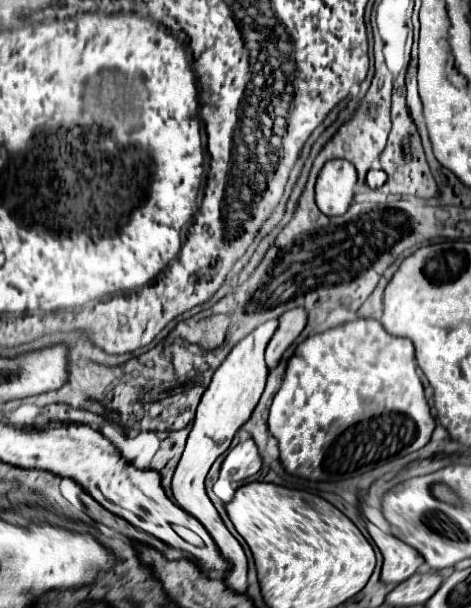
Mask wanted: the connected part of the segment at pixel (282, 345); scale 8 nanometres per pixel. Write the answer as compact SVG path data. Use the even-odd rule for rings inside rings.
M291 309L281 315L279 329L271 337L265 351L265 361L269 369L273 369L279 363L283 351L297 339L297 335L303 331L305 325L307 325L307 309Z

